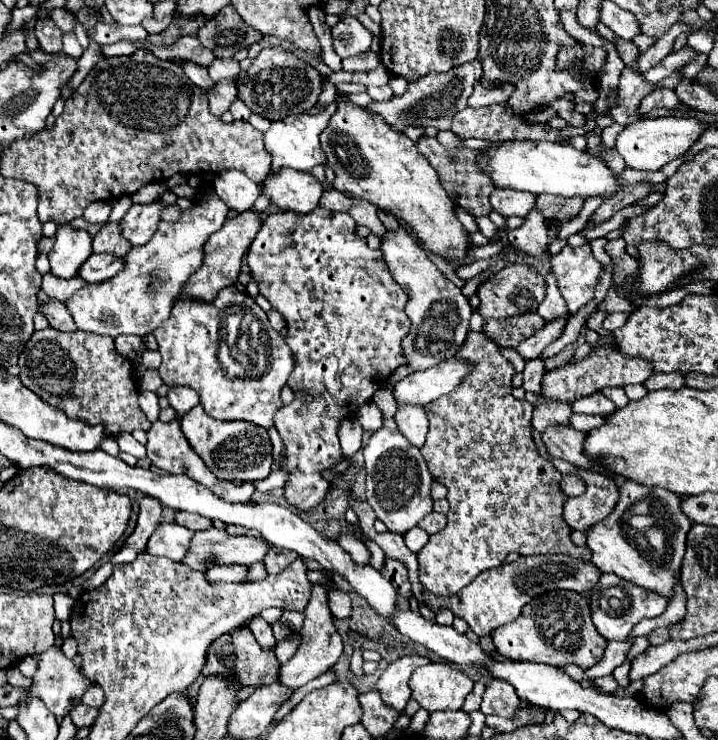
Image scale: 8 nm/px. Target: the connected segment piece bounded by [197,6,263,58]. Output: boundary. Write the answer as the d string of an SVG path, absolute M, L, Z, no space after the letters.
M225 6L197 32L197 38L217 58L233 58L235 52L259 42L263 36L247 26L233 6Z

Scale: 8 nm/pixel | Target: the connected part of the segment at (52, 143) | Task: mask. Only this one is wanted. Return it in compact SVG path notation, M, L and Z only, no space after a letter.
M137 50L131 56L119 56L119 58L105 58L105 60L101 60L87 74L83 84L73 92L73 96L69 100L65 100L65 110L55 120L53 128L43 128L43 130L39 130L39 134L31 134L31 138L21 138L19 142L11 142L11 146L1 154L1 176L17 178L17 180L27 180L27 182L35 184L39 188L39 206L37 206L39 220L41 222L53 220L53 222L59 222L59 224L83 216L83 210L91 202L95 202L95 200L113 200L113 198L119 198L121 194L133 194L141 186L145 186L149 182L163 182L163 180L171 178L173 174L221 174L223 170L231 170L231 168L243 170L257 184L261 184L265 180L267 172L271 170L271 156L267 154L267 150L263 146L263 134L259 130L255 130L249 122L233 121L228 124L221 122L217 116L213 116L209 112L207 94L201 92L197 86L193 86L189 82L189 78L185 76L181 66L171 64L167 60L159 60L151 52L145 52L145 50Z

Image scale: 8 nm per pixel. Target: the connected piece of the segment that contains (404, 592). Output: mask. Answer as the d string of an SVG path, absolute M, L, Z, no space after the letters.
M387 560L385 568L383 568L383 576L387 580L391 580L391 584L395 586L395 590L399 592L399 596L411 596L411 584L407 580L407 566L401 560Z

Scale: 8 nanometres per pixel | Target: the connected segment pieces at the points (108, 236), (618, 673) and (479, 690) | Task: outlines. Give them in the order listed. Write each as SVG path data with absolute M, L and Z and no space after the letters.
M105 222L105 226L93 238L93 252L113 252L117 256L125 256L131 248L131 242L119 234L119 222Z
M626 659L623 664L614 669L612 675L617 680L619 687L626 688L630 684L630 680L628 679L630 669L631 662L629 659Z
M475 682L475 688L467 694L465 698L465 704L463 704L463 710L467 714L471 714L473 710L479 710L479 704L481 704L481 696L483 696L483 690L485 690L485 684L483 682Z

